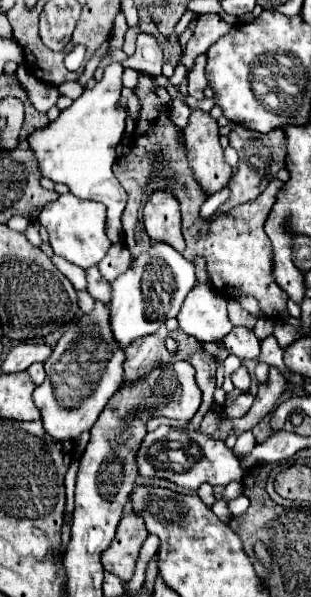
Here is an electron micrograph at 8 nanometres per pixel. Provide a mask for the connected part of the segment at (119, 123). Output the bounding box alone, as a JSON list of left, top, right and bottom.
[29,63,127,243]

